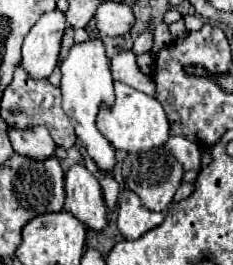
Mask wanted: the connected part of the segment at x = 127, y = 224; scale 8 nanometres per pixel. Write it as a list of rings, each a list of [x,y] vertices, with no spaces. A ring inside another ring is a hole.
[[[125,190],[121,194],[117,224],[119,224],[119,232],[123,234],[123,238],[137,240],[145,232],[157,228],[161,222],[163,222],[163,214],[147,210],[135,192]]]

